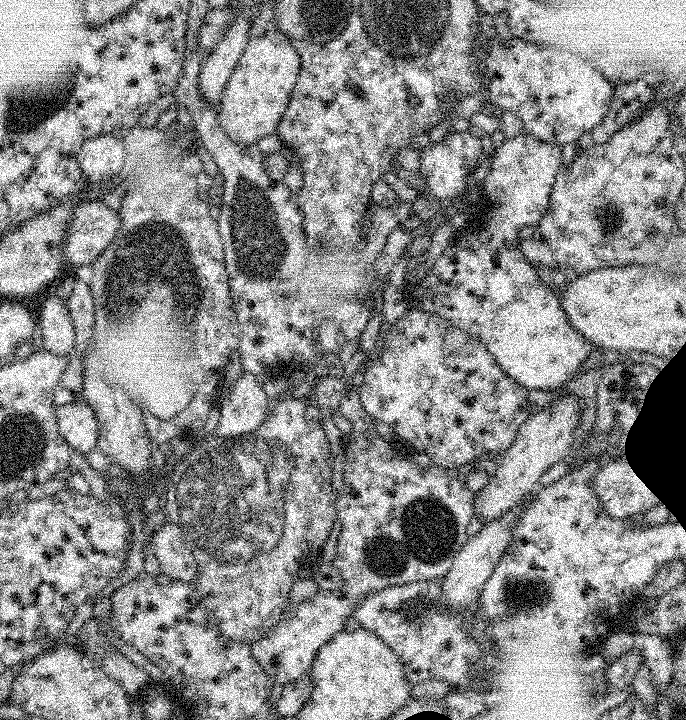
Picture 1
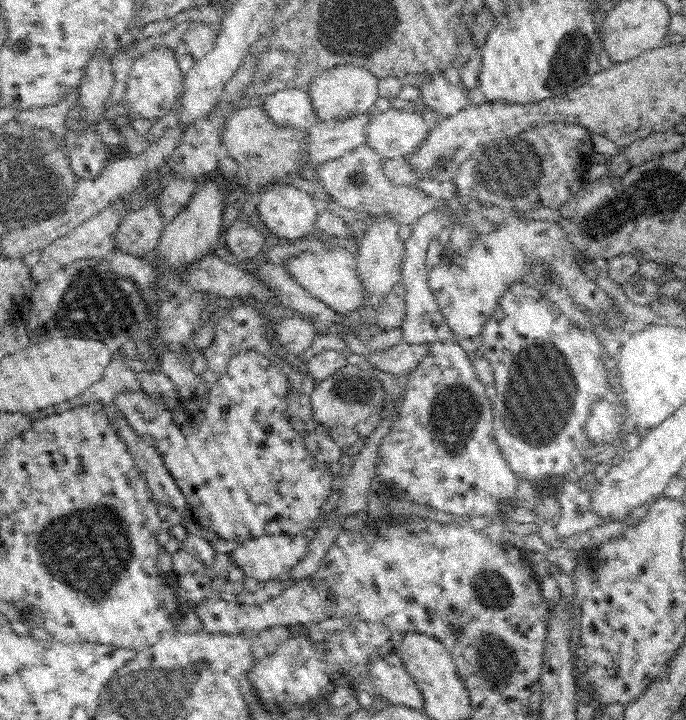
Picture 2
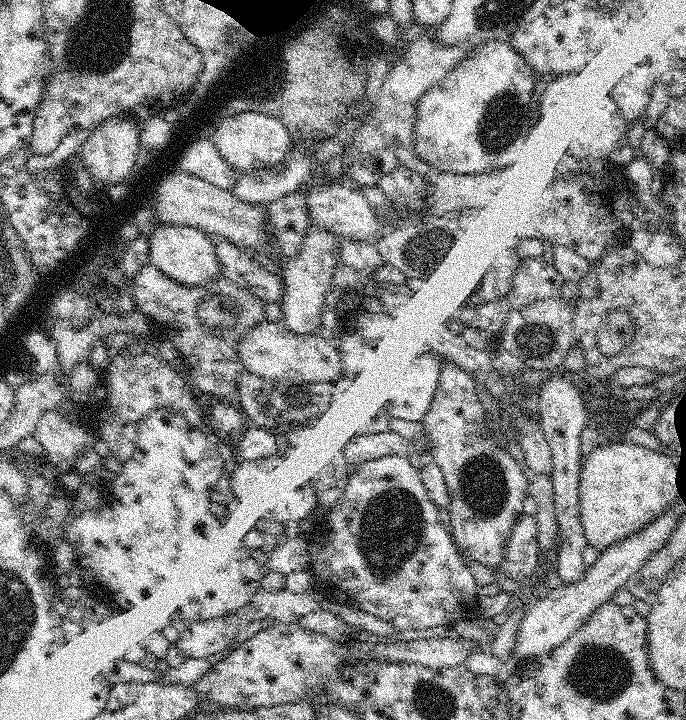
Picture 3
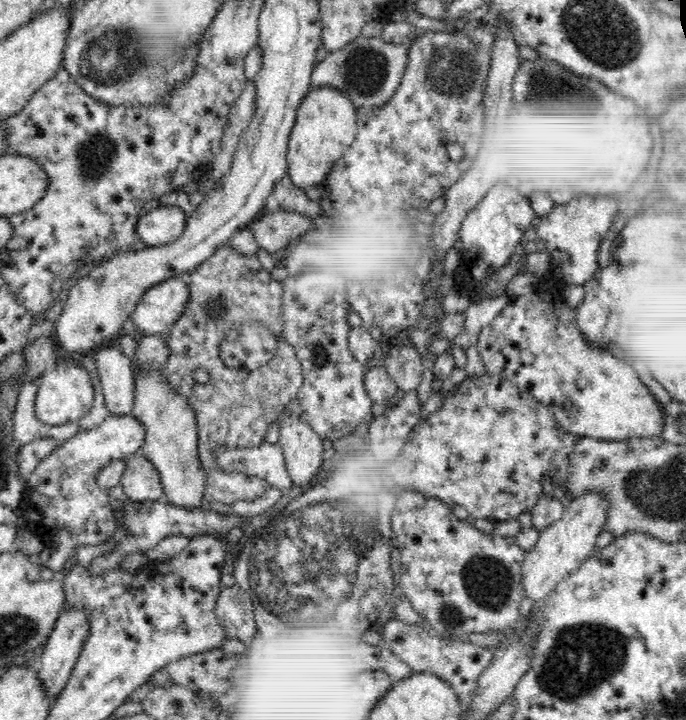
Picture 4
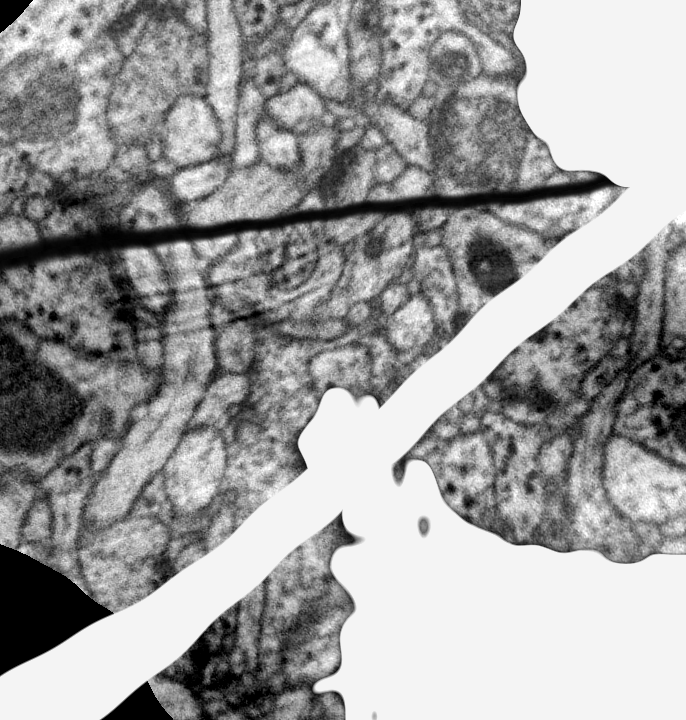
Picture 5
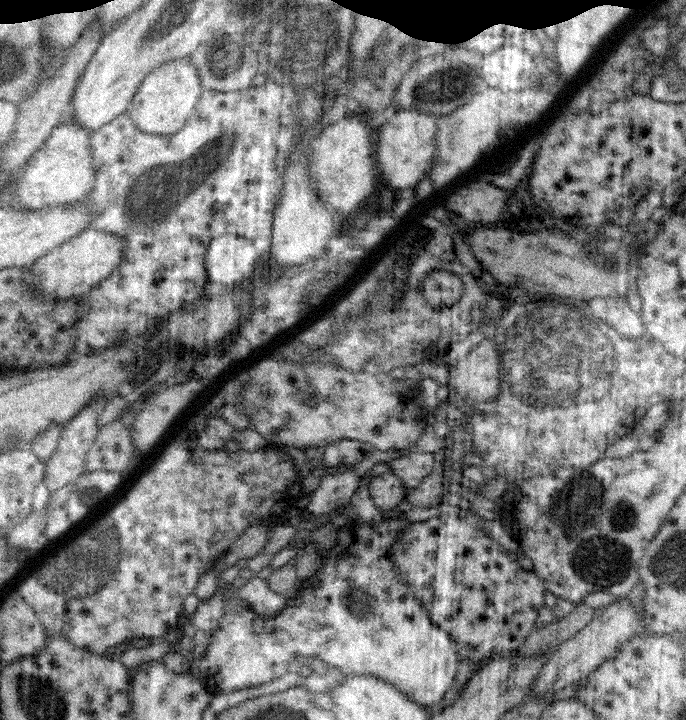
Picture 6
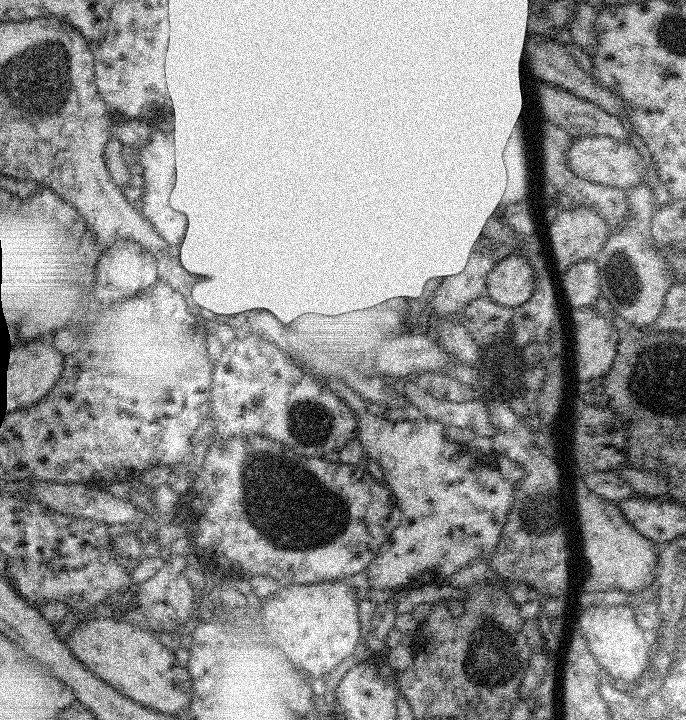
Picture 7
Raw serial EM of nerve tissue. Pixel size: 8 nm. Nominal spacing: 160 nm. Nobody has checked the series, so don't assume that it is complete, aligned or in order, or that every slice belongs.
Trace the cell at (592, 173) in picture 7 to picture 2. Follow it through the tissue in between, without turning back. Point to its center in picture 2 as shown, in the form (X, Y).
(155, 80)

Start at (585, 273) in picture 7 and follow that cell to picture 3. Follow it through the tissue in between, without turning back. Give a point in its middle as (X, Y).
(201, 158)

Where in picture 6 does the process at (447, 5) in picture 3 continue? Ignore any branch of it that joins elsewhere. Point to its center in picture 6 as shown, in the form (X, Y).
(512, 67)

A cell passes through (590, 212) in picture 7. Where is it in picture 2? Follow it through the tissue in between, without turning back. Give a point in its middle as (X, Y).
(266, 150)

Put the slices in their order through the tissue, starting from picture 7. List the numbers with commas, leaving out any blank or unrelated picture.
7, 2, 3, 5, 4, 1, 6

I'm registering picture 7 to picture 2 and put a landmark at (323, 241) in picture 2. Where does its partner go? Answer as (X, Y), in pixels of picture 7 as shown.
(492, 312)

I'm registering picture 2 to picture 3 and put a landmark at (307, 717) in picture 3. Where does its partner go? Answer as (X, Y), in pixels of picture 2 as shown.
(378, 619)

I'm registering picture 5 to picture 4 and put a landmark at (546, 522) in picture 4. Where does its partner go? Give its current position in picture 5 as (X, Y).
(648, 339)

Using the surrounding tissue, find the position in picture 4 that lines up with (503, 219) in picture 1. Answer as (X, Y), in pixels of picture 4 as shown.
(553, 273)

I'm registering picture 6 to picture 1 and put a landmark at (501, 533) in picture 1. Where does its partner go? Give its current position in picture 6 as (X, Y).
(606, 635)

